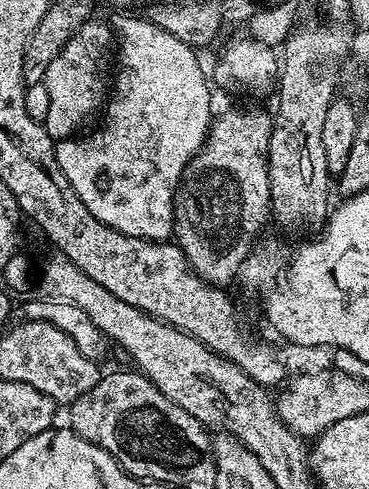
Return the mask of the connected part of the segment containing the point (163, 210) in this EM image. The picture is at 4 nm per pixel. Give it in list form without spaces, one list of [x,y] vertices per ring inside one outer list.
[[[146,16],[125,18],[119,29],[117,25],[117,72],[113,77],[114,92],[105,105],[107,122],[92,137],[72,135],[55,146],[57,163],[61,171],[65,171],[65,179],[69,179],[81,203],[85,203],[101,223],[130,237],[167,241],[172,236],[179,181],[211,128],[213,112],[211,89],[207,86],[209,77],[203,74],[195,53],[192,46],[181,43],[177,35],[169,35],[169,31],[155,25]]]

